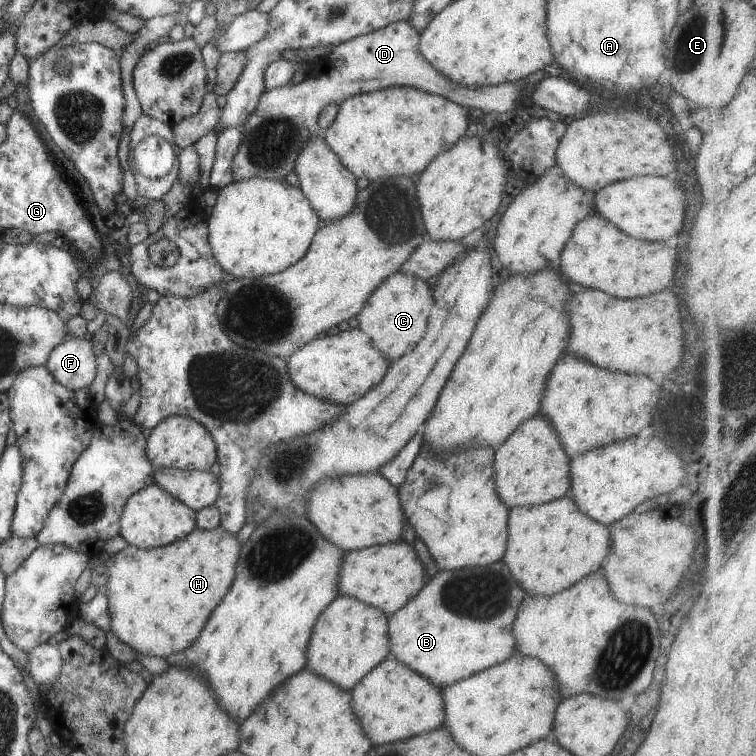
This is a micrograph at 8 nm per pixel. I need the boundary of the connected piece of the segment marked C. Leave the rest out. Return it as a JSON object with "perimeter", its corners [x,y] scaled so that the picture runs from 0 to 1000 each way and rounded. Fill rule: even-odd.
{"perimeter":[[[525,358],[515,364],[485,393],[480,407],[471,418],[472,434],[488,446],[492,456],[516,479],[544,466],[560,447],[573,403],[571,382],[560,369]]]}

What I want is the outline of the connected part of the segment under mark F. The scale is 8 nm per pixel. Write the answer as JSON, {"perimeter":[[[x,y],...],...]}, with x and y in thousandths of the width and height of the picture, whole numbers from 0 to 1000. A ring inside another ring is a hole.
{"perimeter":[[[87,447],[62,472],[58,485],[93,517],[116,512],[127,493],[127,459],[114,447]]]}

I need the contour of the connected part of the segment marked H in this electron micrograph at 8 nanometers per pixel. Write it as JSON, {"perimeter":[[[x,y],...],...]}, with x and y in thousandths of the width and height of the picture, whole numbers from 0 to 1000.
{"perimeter":[[[292,696],[279,701],[258,697],[245,712],[212,724],[189,728],[169,720],[152,734],[128,734],[126,743],[140,750],[142,769],[135,778],[143,794],[144,835],[176,861],[192,868],[218,870],[245,860],[258,849],[279,808],[308,770],[317,722],[312,706],[302,705]]]}

